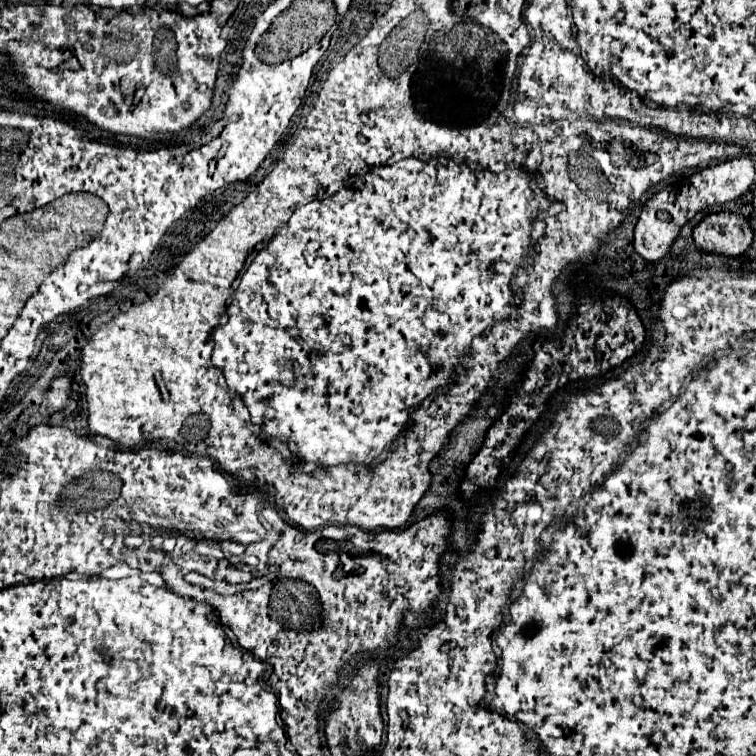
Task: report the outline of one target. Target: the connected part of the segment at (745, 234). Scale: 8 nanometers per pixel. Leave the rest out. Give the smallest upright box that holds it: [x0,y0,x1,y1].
[693,211,751,257]

